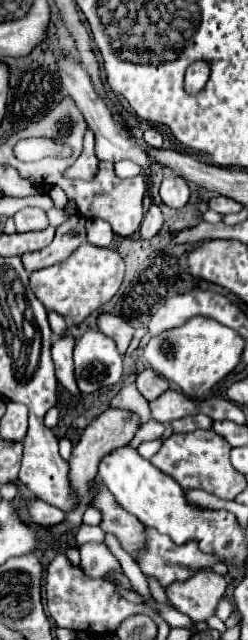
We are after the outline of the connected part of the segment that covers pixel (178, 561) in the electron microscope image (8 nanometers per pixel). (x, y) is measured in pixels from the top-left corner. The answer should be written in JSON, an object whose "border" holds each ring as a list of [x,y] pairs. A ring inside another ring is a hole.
{"border":[[[146,527],[146,529],[144,529],[144,535],[146,535],[144,547],[136,553],[134,561],[138,563],[138,567],[142,569],[142,573],[144,573],[146,577],[158,579],[158,583],[162,585],[162,589],[166,589],[166,587],[168,587],[170,583],[174,583],[174,581],[186,581],[186,579],[190,579],[192,575],[196,575],[198,571],[202,571],[202,569],[206,569],[206,567],[218,565],[218,557],[200,551],[198,543],[192,541],[192,539],[186,541],[182,547],[178,547],[178,545],[172,543],[170,537],[160,535],[160,533],[154,531],[152,527]]]}

